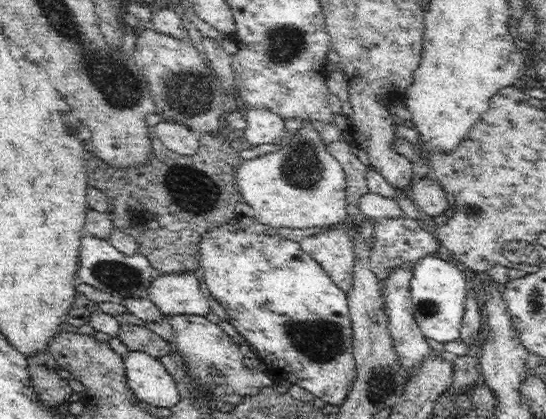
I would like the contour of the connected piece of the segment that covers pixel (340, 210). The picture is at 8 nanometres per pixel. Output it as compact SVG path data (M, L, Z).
M311 125L300 127L291 142L281 150L254 159L241 160L234 170L234 183L239 193L254 209L255 218L270 228L306 229L323 225L337 227L347 220L342 166L328 153L320 134Z

